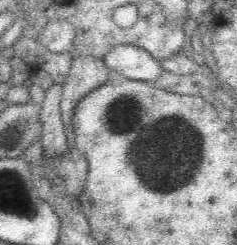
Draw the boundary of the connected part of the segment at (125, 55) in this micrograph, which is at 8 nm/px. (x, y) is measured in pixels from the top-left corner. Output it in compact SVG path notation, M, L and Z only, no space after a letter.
M135 45L115 46L105 55L104 63L124 80L153 82L163 72L160 61Z

